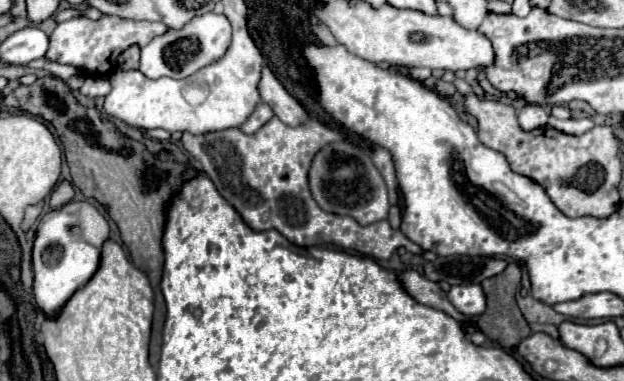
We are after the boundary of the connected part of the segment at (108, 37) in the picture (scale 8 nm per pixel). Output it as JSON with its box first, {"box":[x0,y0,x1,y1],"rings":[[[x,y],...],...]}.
{"box":[45,16,169,76],"rings":[[[103,16],[101,20],[89,18],[73,18],[67,22],[57,24],[53,34],[49,36],[49,52],[45,54],[47,60],[69,64],[83,70],[89,76],[107,76],[113,72],[117,58],[131,46],[143,48],[155,36],[165,34],[169,28],[161,22],[147,22],[147,20],[125,20],[119,16]]]}

